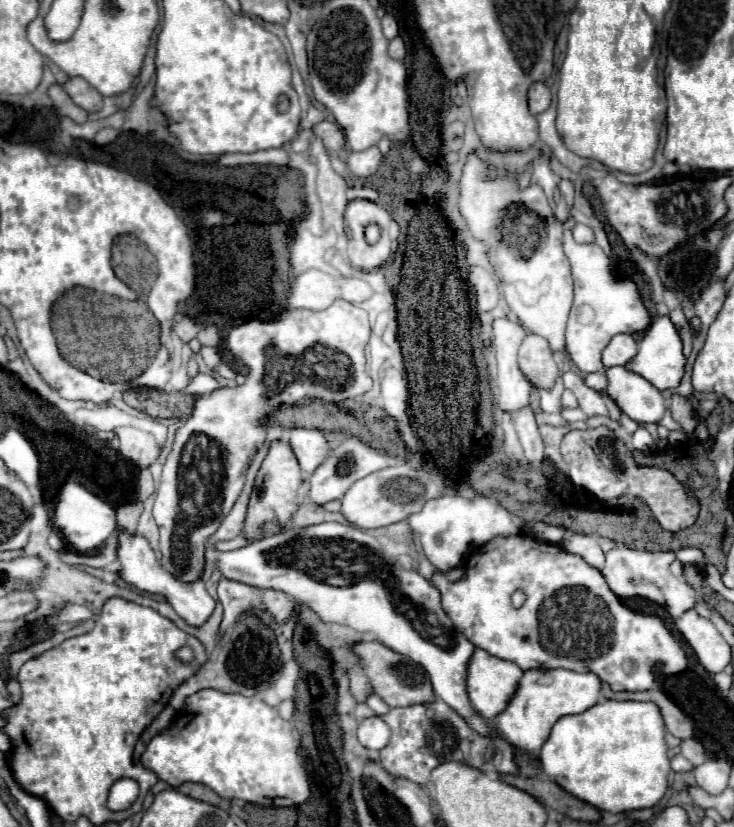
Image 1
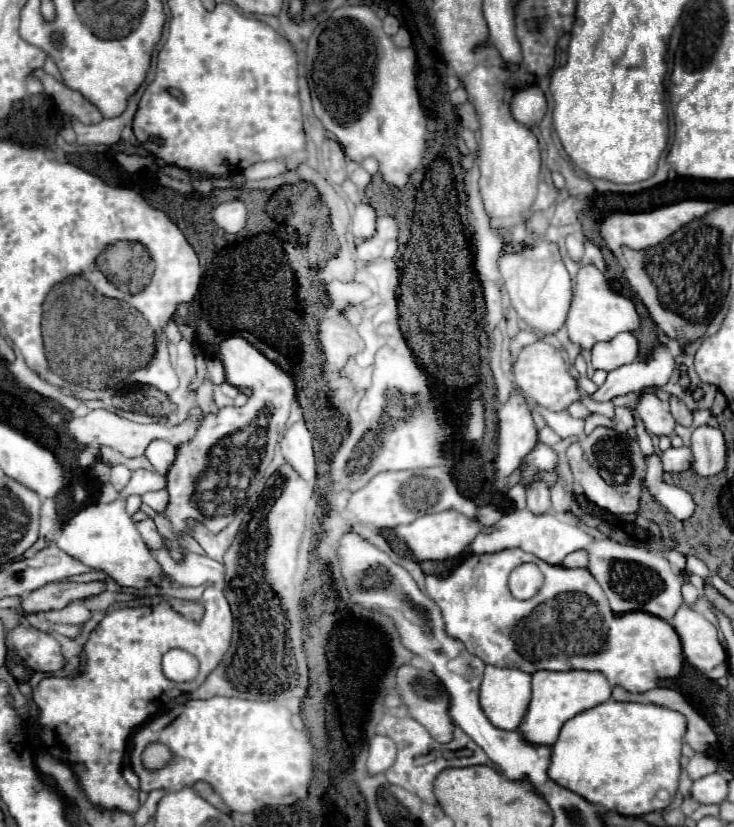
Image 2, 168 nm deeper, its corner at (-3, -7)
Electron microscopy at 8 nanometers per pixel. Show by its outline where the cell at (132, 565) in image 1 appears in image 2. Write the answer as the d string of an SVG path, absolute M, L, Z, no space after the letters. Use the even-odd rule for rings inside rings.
M119 493L119 497L113 503L107 503L107 505L91 503L79 509L71 517L71 521L63 527L57 543L61 551L65 551L67 555L71 555L73 559L81 561L87 567L105 571L119 585L143 589L149 581L159 579L159 563L155 563L155 557L151 555L149 547L137 533L133 519L125 511L127 497L129 495L121 497Z

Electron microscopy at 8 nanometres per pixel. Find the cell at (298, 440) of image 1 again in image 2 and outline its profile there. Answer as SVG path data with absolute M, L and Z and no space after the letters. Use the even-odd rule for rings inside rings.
M299 421L291 429L285 431L281 443L283 459L305 479L315 481L315 455L313 455L313 441L311 433L307 431L305 423Z

